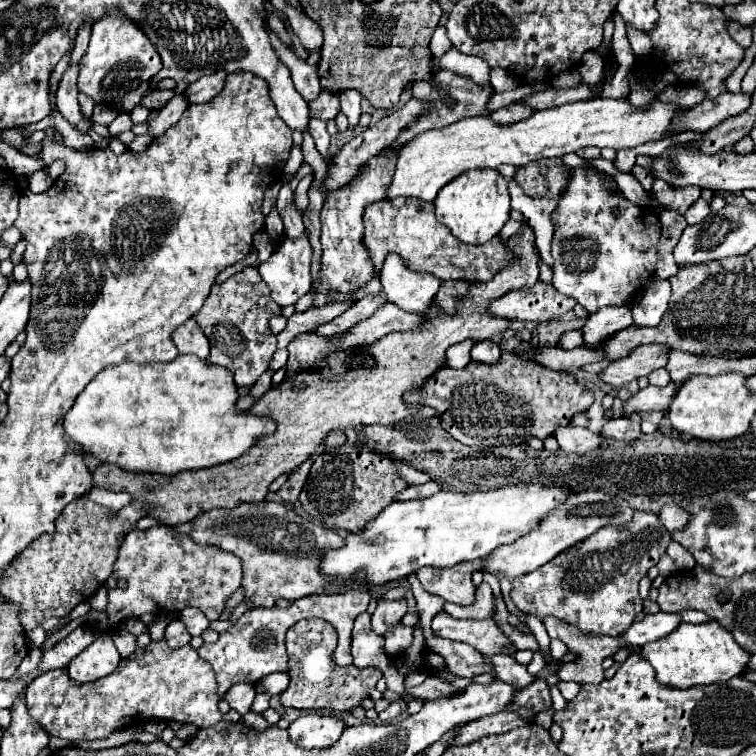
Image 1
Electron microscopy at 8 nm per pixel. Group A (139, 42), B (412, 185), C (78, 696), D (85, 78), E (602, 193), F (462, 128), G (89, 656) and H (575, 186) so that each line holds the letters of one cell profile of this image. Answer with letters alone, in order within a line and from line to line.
A D
B F
C
E H
G

